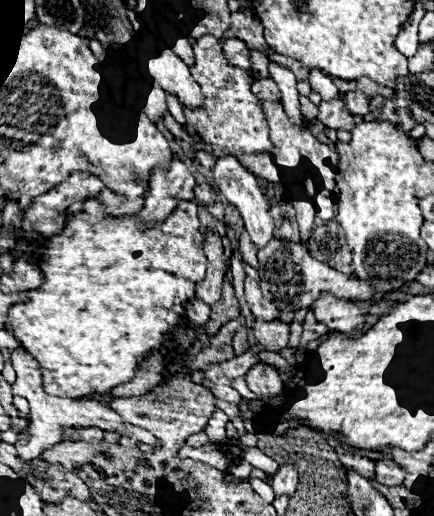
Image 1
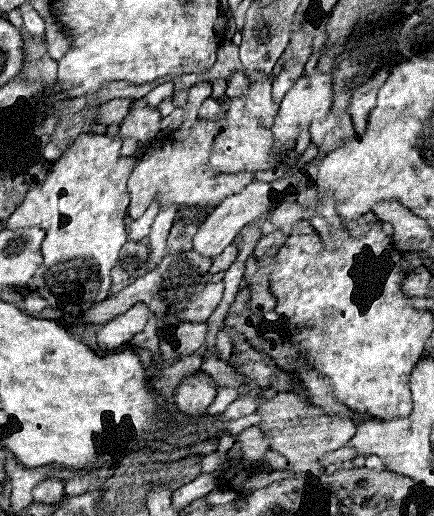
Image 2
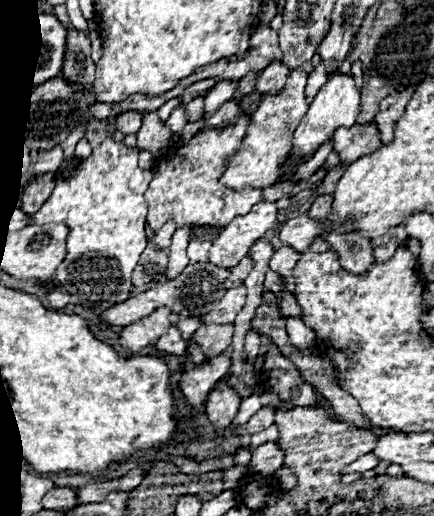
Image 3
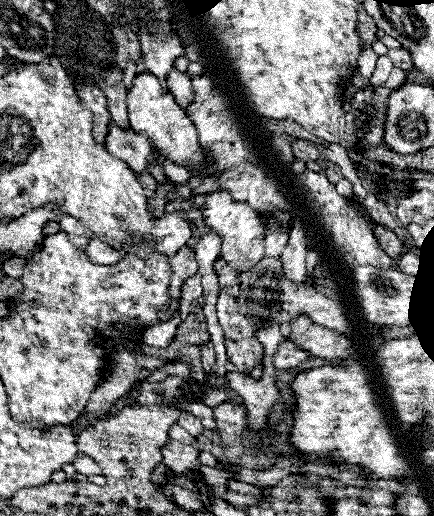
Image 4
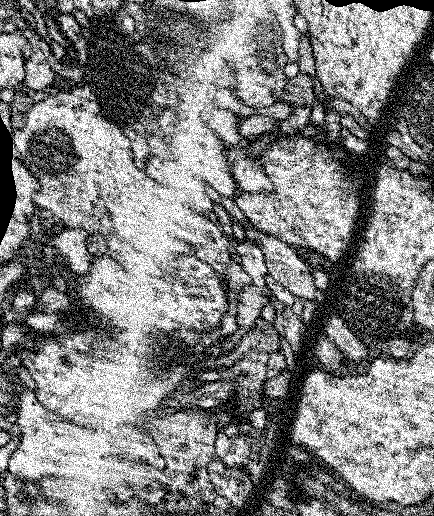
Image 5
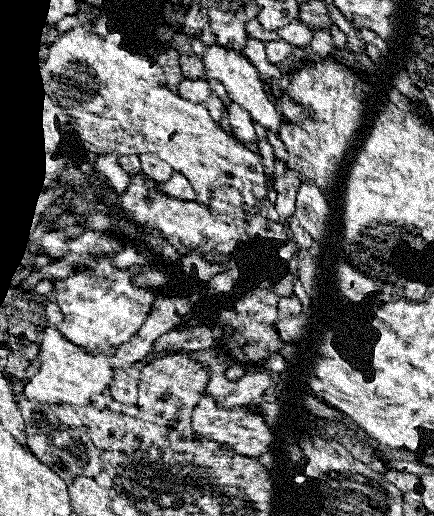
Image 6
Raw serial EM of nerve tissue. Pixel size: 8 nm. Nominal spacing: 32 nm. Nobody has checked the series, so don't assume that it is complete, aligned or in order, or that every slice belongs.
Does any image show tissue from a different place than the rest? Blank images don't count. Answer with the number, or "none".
none

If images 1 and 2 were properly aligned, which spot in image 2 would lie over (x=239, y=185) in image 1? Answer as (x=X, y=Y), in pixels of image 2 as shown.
(x=244, y=205)

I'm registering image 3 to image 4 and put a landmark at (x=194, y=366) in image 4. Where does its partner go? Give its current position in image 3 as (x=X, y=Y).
(x=264, y=357)

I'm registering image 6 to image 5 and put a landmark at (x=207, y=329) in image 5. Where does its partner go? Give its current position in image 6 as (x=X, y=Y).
(x=219, y=258)

